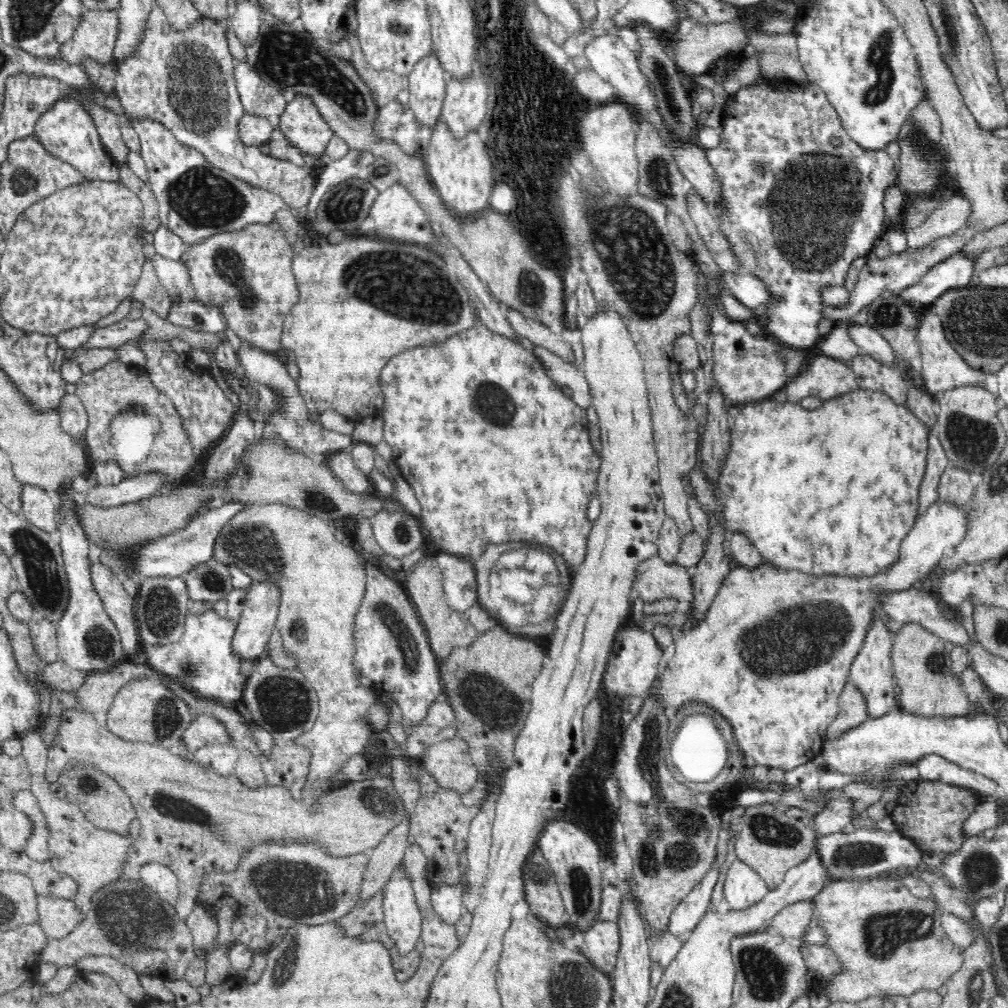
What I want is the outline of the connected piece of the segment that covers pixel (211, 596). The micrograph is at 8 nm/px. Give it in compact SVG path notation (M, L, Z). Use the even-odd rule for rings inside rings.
M214 556L191 568L184 579L191 602L220 600L234 587L227 565Z

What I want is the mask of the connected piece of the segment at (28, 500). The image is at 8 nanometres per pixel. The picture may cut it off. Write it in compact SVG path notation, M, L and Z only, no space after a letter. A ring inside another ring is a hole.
M22 483L21 515L37 528L50 533L57 528L54 520L56 504L48 496L48 491L33 484Z

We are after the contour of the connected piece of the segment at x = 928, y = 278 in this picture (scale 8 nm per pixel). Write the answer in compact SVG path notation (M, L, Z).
M954 254L944 262L929 268L916 284L898 292L898 295L903 302L915 308L930 309L936 298L944 292L970 286L975 262L976 256L968 258L965 254Z

